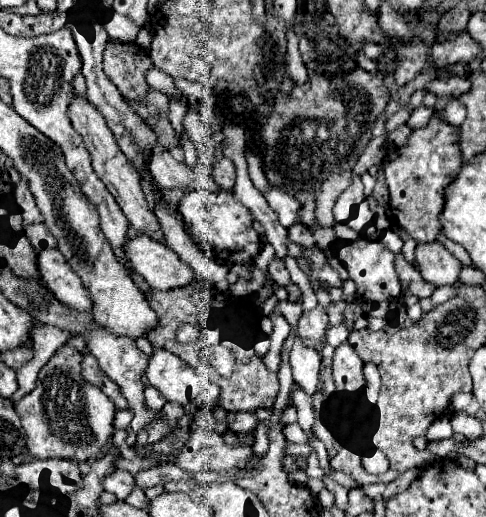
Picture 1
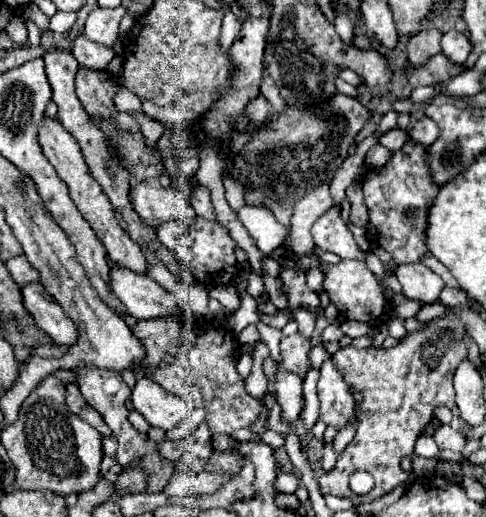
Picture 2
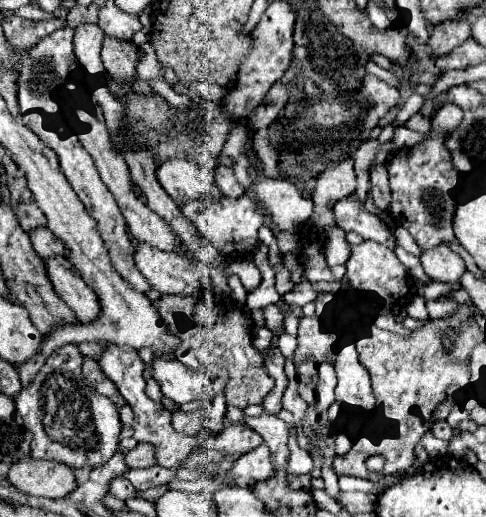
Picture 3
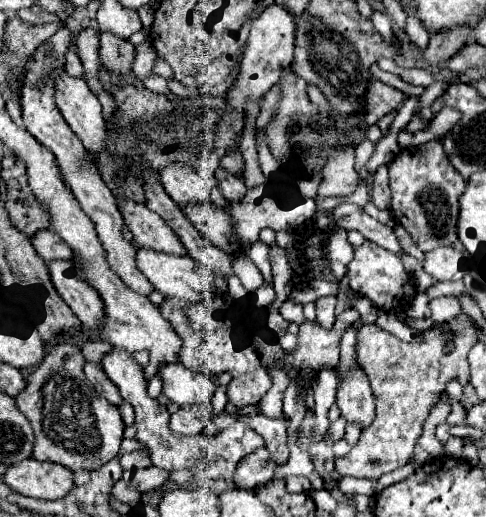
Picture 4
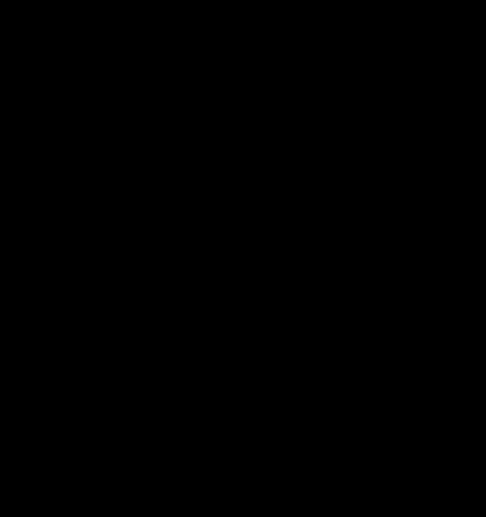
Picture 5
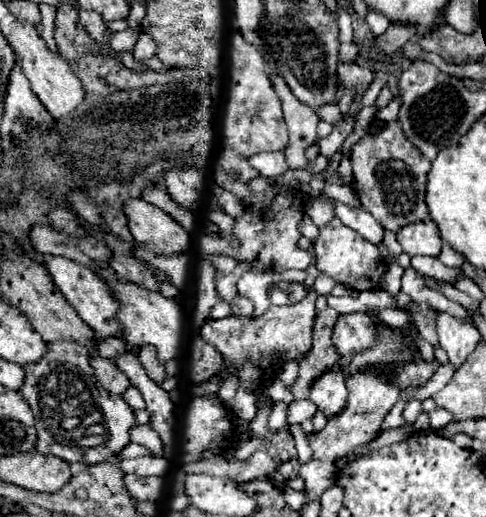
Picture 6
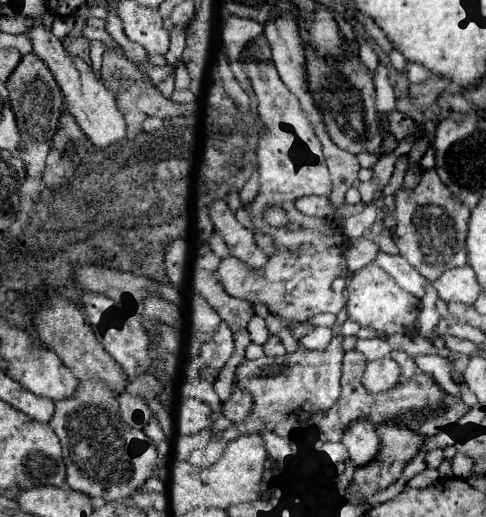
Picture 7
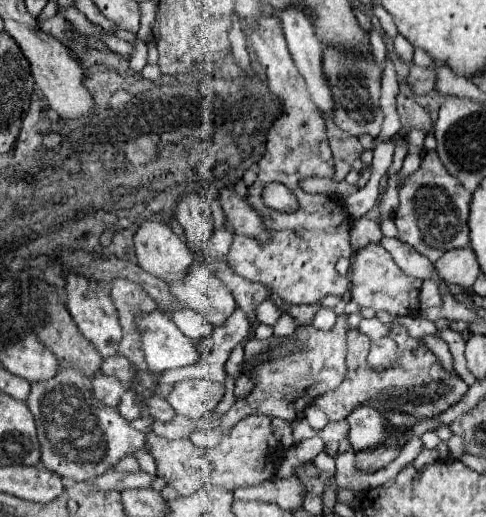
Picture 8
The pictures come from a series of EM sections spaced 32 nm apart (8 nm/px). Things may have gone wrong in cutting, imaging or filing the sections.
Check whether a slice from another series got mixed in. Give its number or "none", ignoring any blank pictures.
none

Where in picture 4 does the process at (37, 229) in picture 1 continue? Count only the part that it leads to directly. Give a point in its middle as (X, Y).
(49, 246)

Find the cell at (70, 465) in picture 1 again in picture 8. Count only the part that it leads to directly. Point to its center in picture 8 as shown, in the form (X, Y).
(31, 483)

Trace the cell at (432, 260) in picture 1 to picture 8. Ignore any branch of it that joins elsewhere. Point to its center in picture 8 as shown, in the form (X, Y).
(460, 267)

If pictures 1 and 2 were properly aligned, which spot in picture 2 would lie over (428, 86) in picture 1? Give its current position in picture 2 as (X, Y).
(401, 104)

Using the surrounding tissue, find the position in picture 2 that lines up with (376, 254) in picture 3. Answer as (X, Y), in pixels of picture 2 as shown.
(355, 274)

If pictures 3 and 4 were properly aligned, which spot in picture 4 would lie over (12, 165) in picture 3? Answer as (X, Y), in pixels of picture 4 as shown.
(12, 165)

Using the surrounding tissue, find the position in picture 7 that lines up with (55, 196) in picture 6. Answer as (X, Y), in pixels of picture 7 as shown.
(96, 230)

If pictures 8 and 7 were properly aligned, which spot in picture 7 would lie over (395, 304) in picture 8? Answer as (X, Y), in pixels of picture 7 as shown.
(394, 324)

